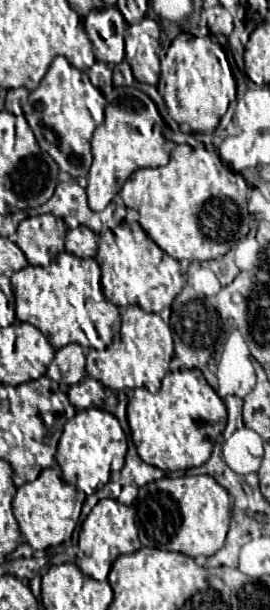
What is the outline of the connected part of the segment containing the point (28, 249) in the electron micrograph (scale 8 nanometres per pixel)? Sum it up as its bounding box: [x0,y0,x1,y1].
[18,213,67,266]

